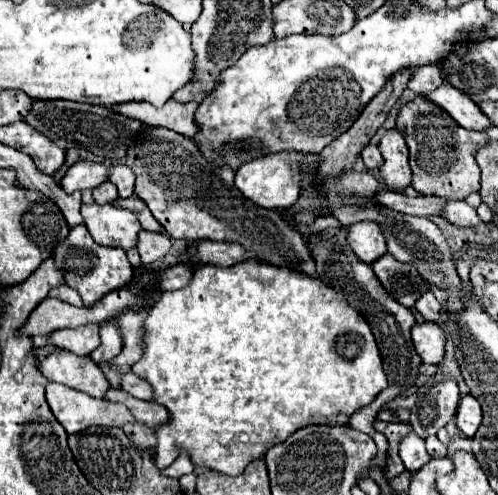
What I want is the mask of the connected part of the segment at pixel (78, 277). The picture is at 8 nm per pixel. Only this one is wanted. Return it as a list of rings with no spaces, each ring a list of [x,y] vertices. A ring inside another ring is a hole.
[[[76,226],[70,230],[70,234],[56,248],[54,260],[56,260],[56,266],[64,272],[66,284],[78,290],[86,306],[92,306],[94,302],[98,302],[102,296],[106,296],[112,290],[120,290],[128,286],[134,274],[126,258],[126,252],[120,248],[108,248],[108,246],[96,244],[90,232],[86,230],[86,226]]]

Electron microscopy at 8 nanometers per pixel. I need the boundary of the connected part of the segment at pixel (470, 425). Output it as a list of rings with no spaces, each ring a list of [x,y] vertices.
[[[470,394],[464,396],[460,400],[460,406],[458,406],[458,414],[456,414],[456,424],[458,428],[466,434],[466,438],[472,438],[478,430],[482,422],[482,408],[480,408],[480,402],[476,398],[472,398]]]

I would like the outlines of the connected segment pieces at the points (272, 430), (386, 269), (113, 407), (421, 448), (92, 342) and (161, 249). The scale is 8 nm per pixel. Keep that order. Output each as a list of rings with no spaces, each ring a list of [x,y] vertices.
[[[246,260],[240,264],[234,264],[230,268],[218,268],[212,264],[202,264],[194,270],[192,282],[188,282],[184,288],[174,292],[164,292],[162,298],[152,306],[148,318],[146,318],[146,334],[144,334],[144,354],[142,358],[132,366],[132,372],[140,378],[148,380],[154,388],[154,398],[158,404],[166,406],[170,412],[170,422],[166,426],[160,426],[154,430],[158,438],[158,446],[154,448],[154,464],[158,468],[168,468],[182,450],[186,450],[196,466],[204,466],[228,476],[238,476],[244,472],[244,468],[266,454],[268,448],[282,444],[290,434],[296,430],[310,426],[310,424],[328,424],[328,426],[344,426],[348,424],[350,416],[364,406],[372,404],[374,398],[388,386],[386,374],[382,370],[382,358],[374,340],[374,334],[366,322],[366,318],[356,312],[342,290],[332,288],[324,284],[320,278],[294,272],[288,268],[276,268],[272,264],[264,264],[260,260]]]
[[[392,254],[380,256],[372,268],[388,294],[392,294],[392,298],[396,298],[396,302],[404,304],[406,308],[412,308],[420,294],[432,290],[432,286],[418,274],[414,266],[398,262],[392,258]]]
[[[50,382],[46,386],[46,400],[56,420],[68,434],[82,432],[90,426],[118,426],[134,422],[132,412],[124,404],[96,400],[84,392],[72,390],[64,384]]]
[[[408,434],[408,438],[404,438],[404,442],[400,442],[400,458],[406,466],[406,470],[410,472],[410,478],[424,466],[430,462],[430,454],[426,452],[424,440],[416,438],[416,434]]]
[[[86,324],[80,328],[70,328],[70,330],[58,330],[48,336],[48,342],[70,350],[78,356],[88,356],[96,346],[100,346],[100,326],[98,324]]]
[[[142,230],[140,236],[138,236],[138,252],[142,256],[142,264],[144,266],[150,266],[152,262],[164,258],[170,250],[170,236],[164,234],[164,232],[146,232]]]

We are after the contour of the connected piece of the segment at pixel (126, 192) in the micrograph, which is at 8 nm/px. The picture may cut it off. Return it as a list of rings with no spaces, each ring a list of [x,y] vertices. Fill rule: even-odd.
[[[108,166],[108,180],[116,184],[120,198],[134,196],[134,172],[128,166]]]

